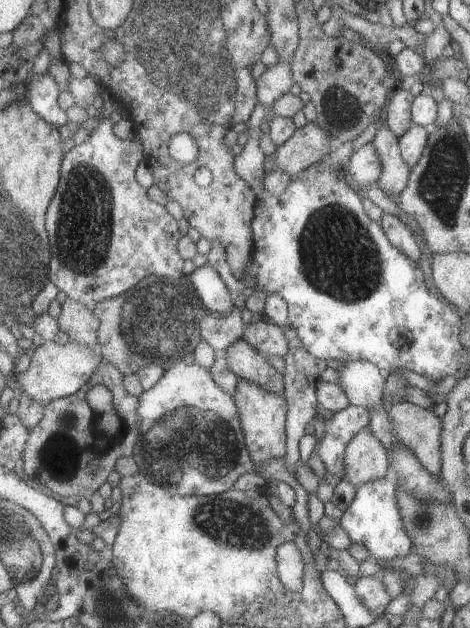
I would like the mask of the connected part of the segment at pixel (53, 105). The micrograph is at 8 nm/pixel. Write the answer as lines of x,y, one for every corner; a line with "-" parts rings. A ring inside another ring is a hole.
45,71
42,74
33,75
27,84
29,86
27,96
35,111
55,127
59,129
65,127
70,120
67,113
61,109
58,99
62,89
57,81
49,75
48,71

